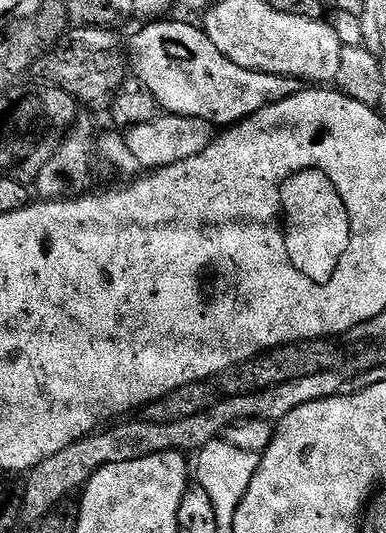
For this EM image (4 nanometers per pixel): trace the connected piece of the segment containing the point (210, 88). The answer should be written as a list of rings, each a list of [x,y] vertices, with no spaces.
[[[156,19],[140,29],[130,41],[130,69],[154,95],[165,114],[197,117],[216,127],[231,127],[282,99],[304,92],[305,82],[297,77],[274,75],[230,63],[199,24]]]

